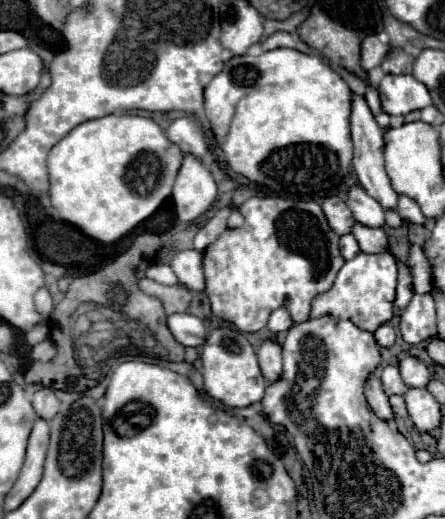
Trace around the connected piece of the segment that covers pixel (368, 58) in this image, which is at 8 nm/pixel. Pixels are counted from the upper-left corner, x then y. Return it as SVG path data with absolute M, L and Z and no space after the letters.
M376 35L366 37L366 39L362 41L362 67L364 67L366 71L378 67L390 51L392 51L392 47L380 43Z

